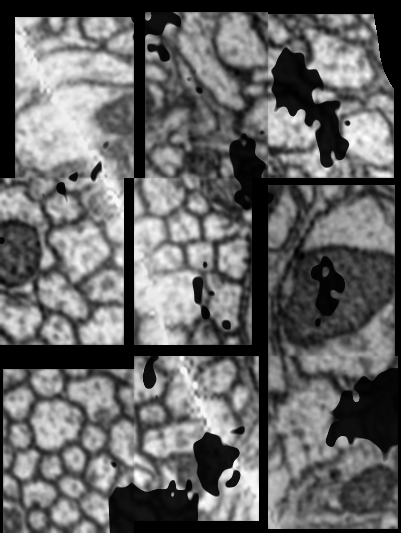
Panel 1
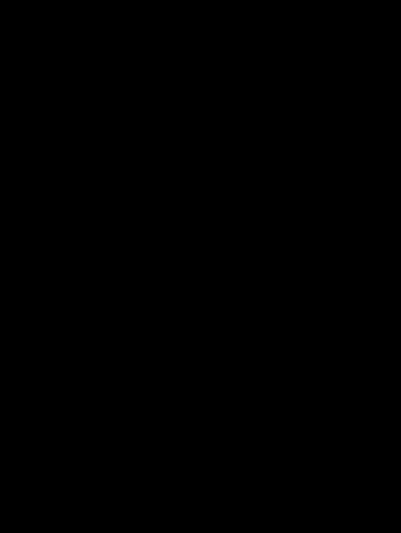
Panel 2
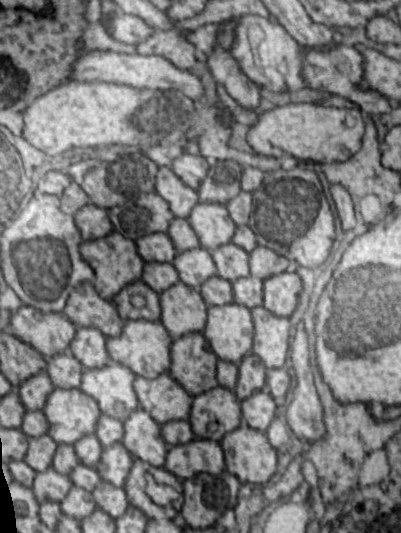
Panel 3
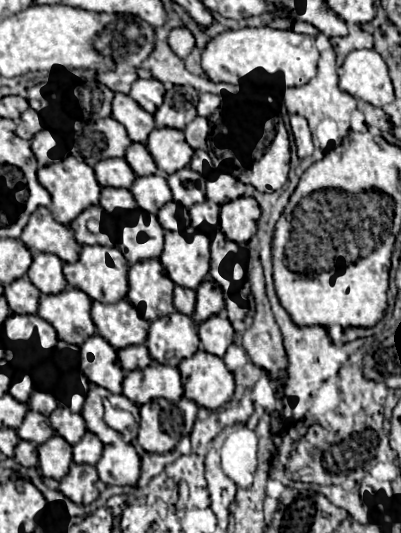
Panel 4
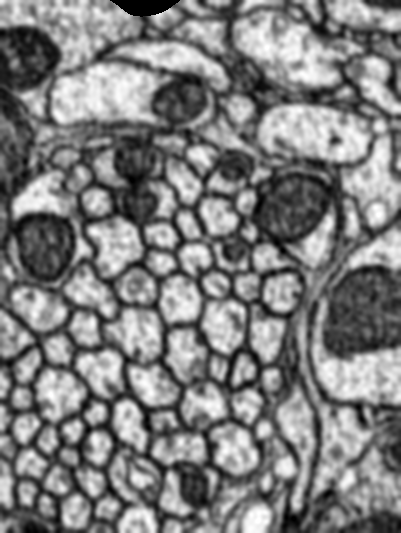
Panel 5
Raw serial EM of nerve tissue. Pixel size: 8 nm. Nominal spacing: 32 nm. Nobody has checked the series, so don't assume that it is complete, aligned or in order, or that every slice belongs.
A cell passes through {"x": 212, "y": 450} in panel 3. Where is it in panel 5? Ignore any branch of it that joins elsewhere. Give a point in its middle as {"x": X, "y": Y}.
{"x": 190, "y": 447}

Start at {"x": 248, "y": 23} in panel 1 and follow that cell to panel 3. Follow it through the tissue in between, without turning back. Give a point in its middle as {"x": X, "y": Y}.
{"x": 270, "y": 59}

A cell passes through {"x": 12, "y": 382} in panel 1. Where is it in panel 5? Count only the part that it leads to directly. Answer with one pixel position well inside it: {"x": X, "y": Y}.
{"x": 6, "y": 333}

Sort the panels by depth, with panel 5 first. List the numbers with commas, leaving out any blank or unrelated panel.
5, 4, 3, 1

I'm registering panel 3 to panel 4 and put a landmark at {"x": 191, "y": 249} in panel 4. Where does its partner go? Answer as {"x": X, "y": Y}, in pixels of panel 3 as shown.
{"x": 235, "y": 324}

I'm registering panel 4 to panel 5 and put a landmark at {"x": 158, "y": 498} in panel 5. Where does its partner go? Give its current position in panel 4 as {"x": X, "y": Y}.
{"x": 137, "y": 436}

